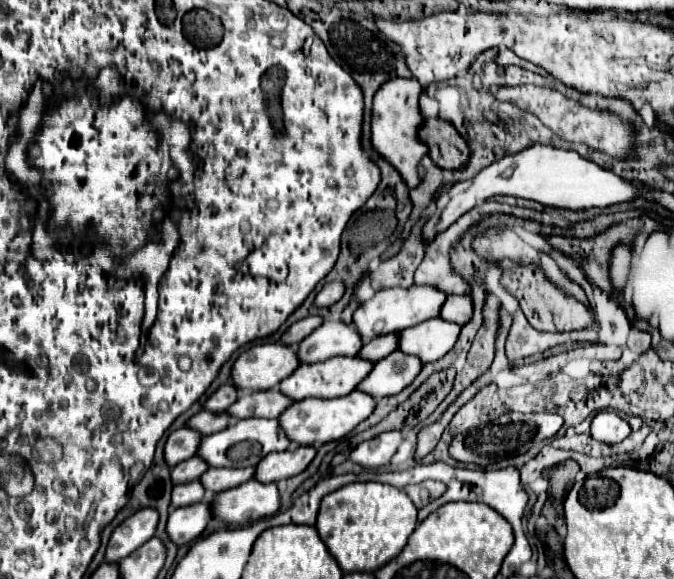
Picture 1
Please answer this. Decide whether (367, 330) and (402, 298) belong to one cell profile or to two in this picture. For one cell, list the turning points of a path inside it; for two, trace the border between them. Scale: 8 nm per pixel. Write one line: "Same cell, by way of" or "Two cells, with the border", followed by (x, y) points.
Same cell, by way of (371, 321)

